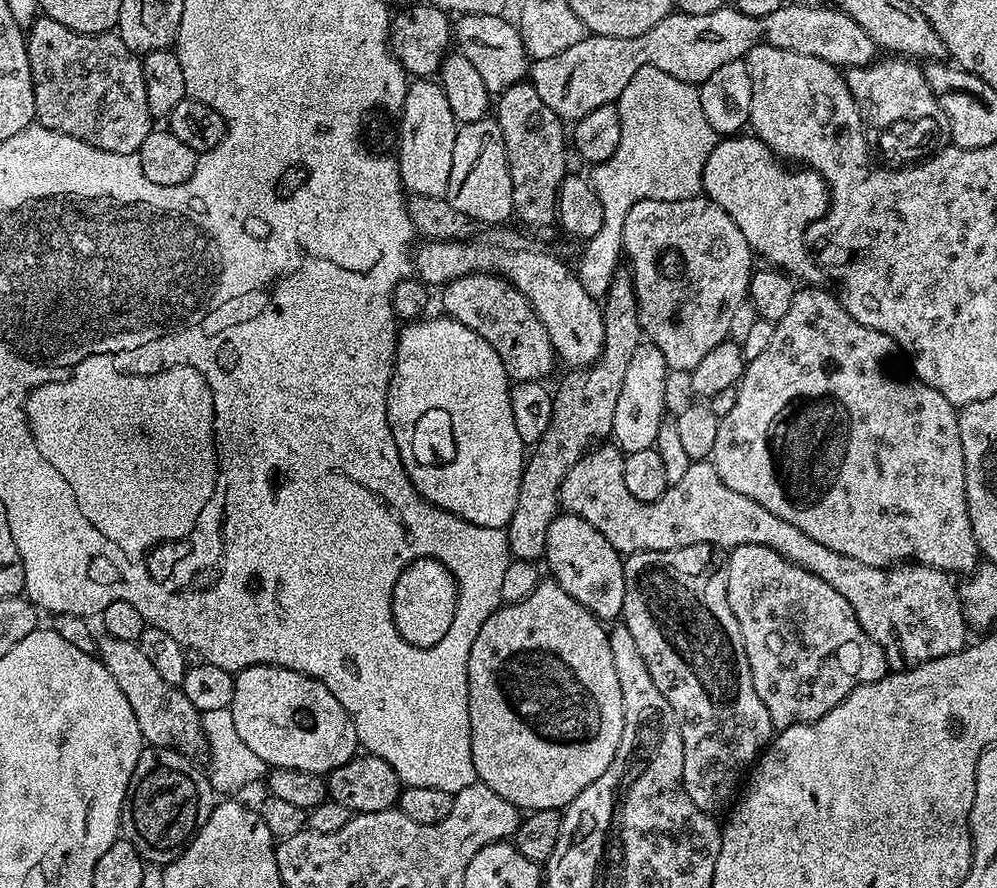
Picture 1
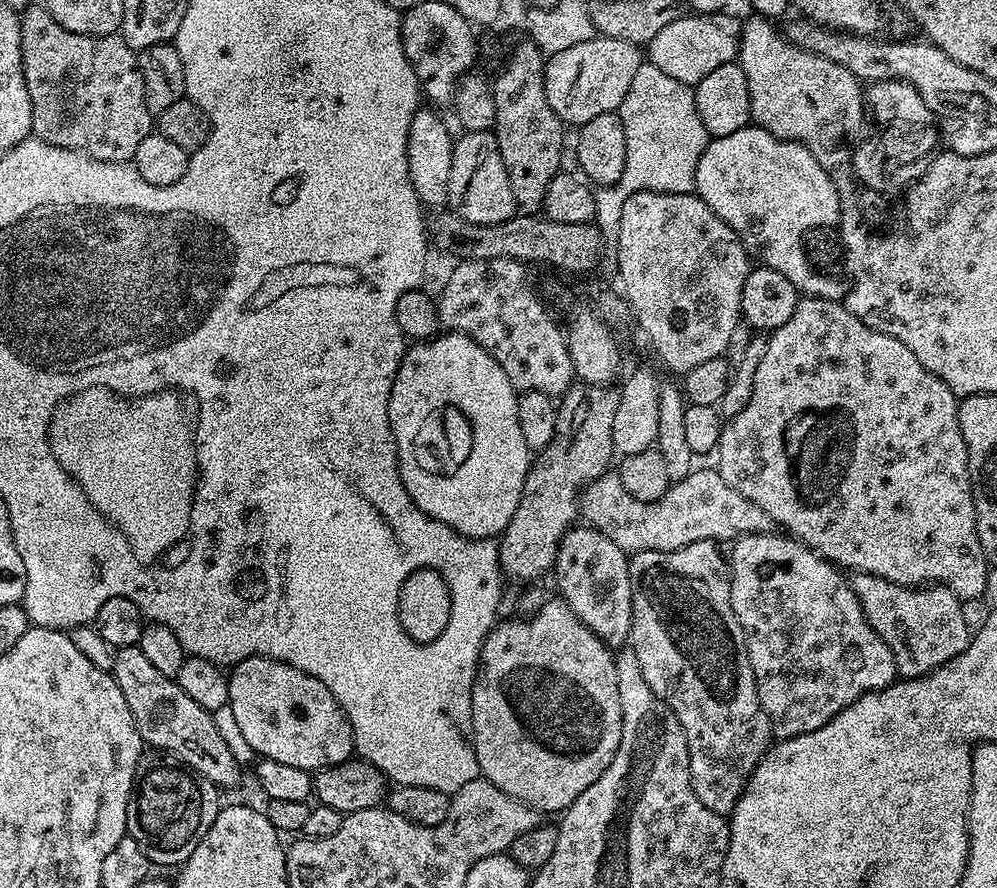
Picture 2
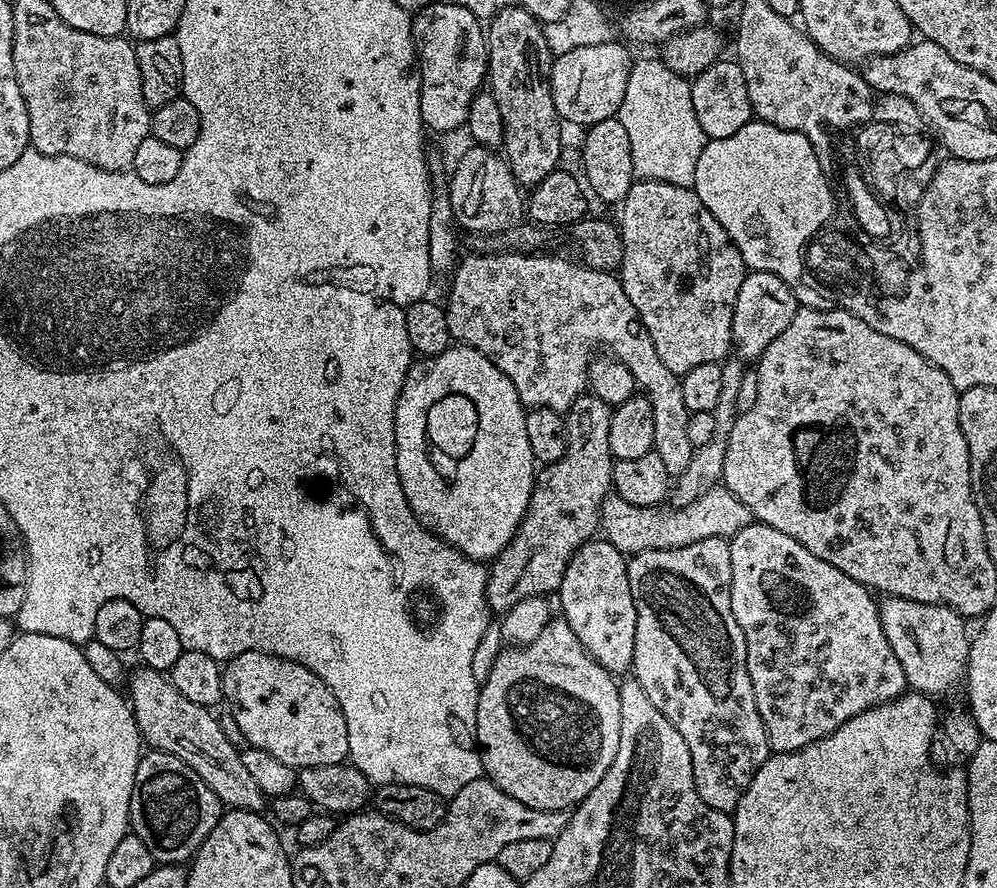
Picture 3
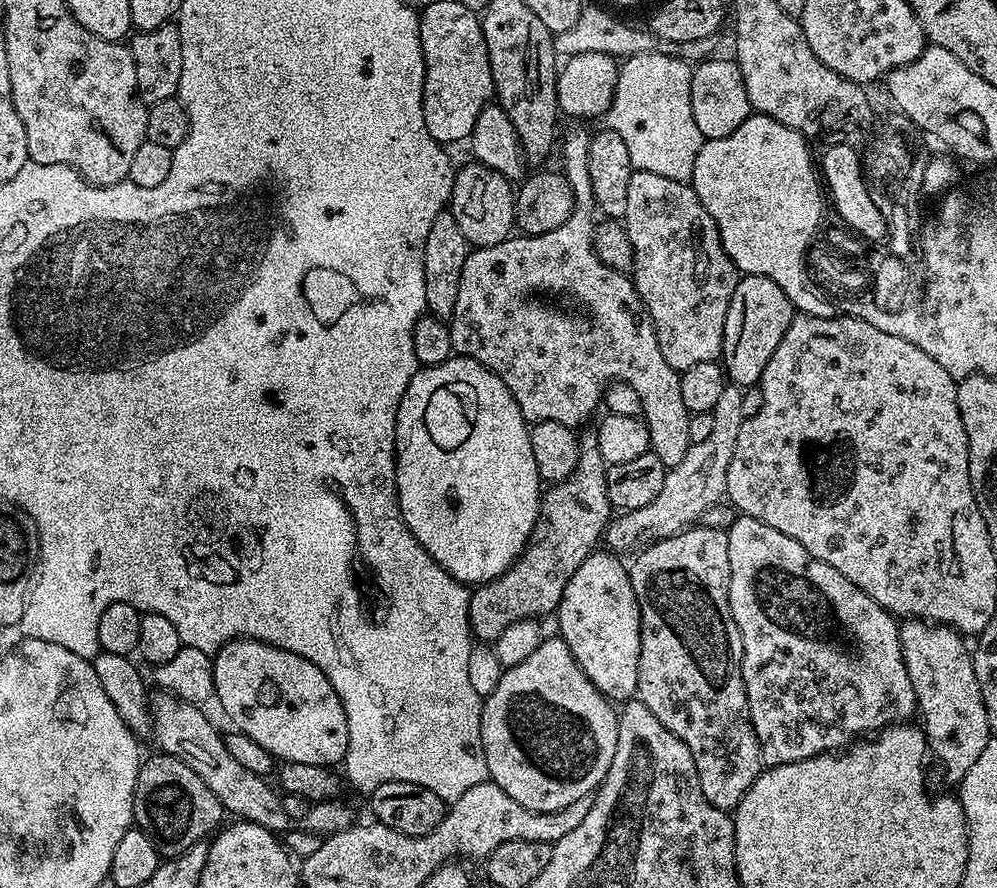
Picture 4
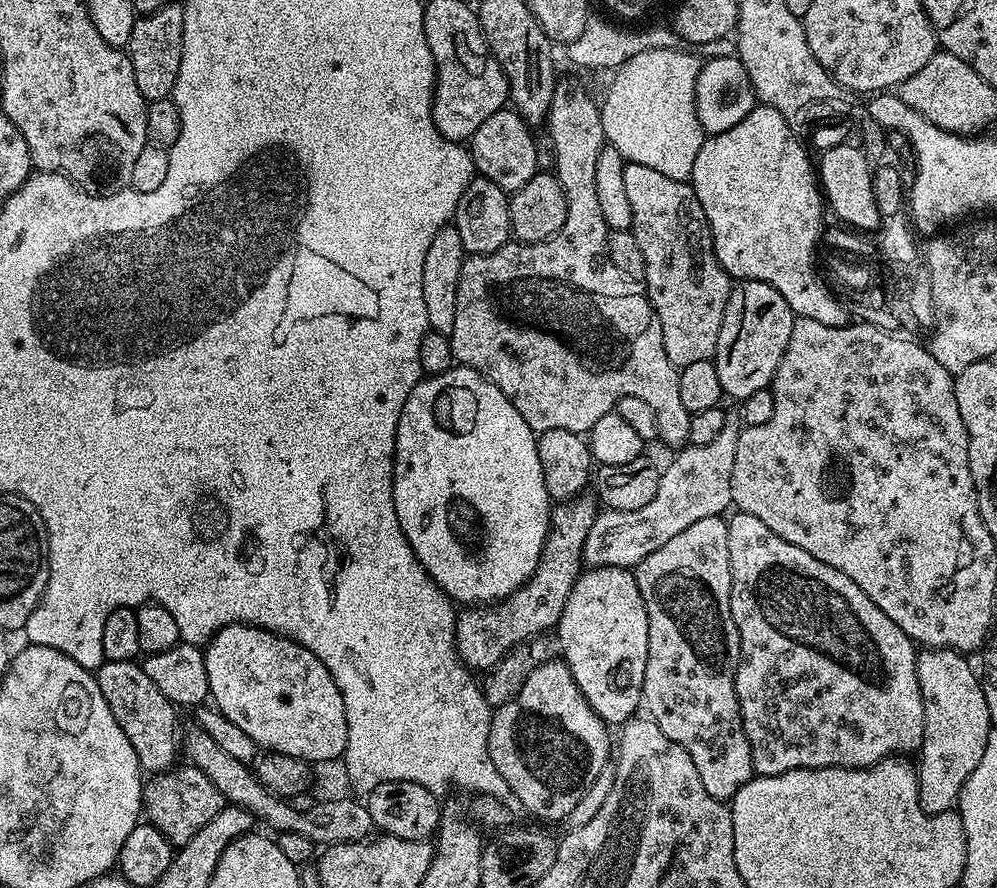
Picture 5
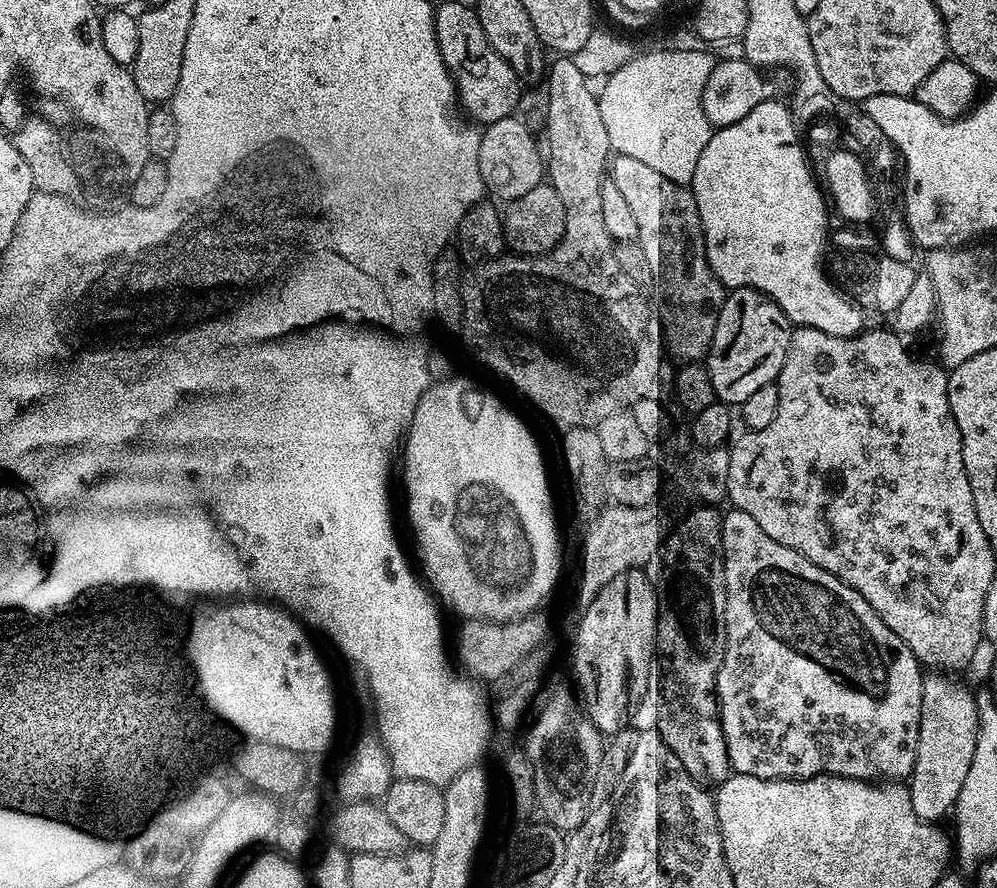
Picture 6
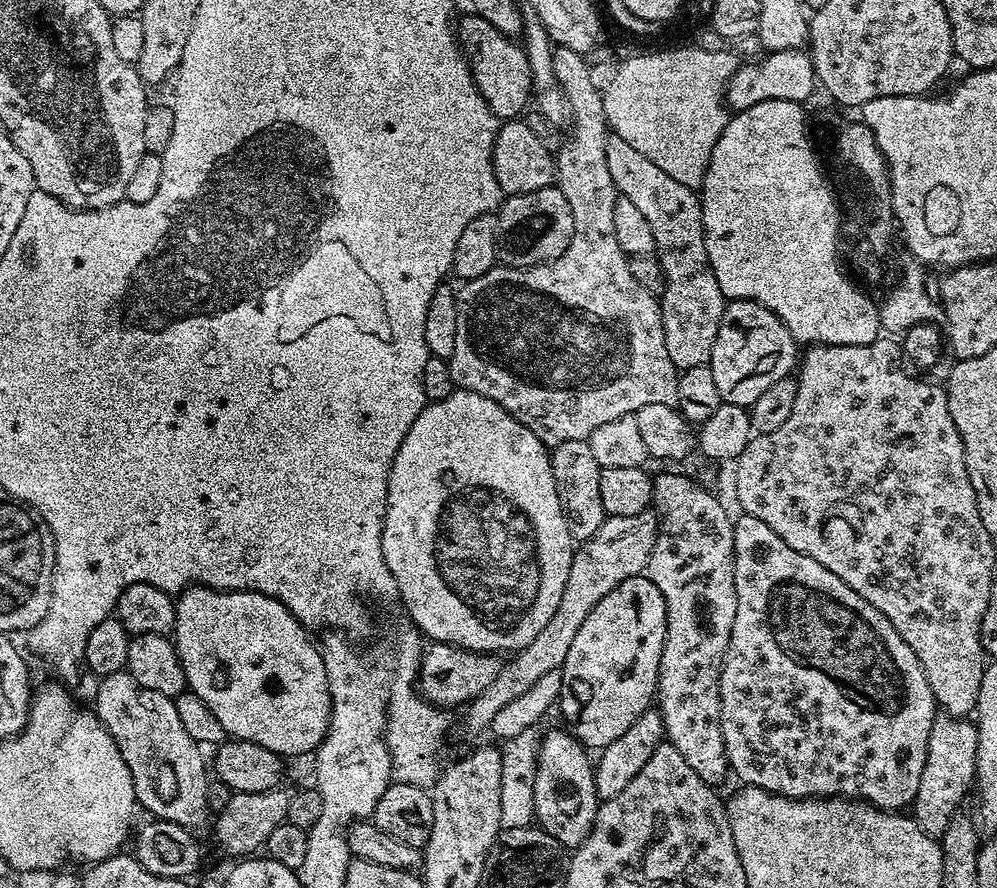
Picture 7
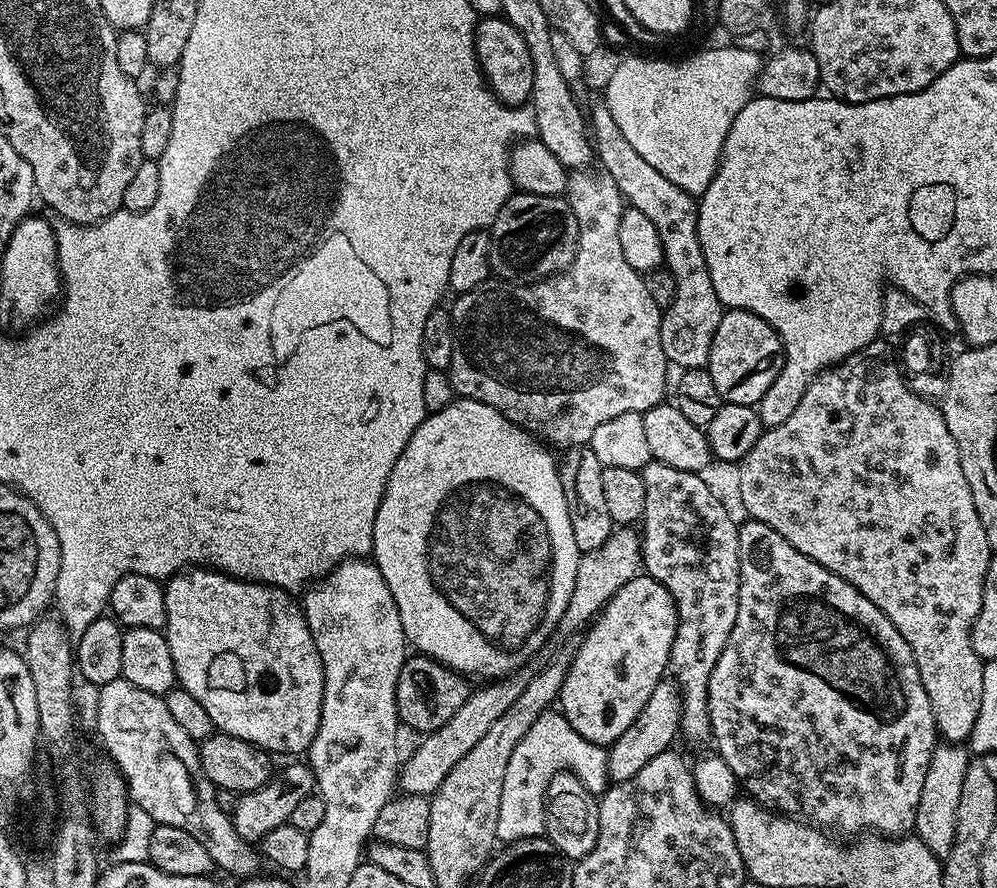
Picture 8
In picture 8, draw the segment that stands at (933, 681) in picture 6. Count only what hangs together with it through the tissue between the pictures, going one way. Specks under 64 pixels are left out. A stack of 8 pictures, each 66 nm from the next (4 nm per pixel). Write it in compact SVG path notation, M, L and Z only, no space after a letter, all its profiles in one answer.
M956 742L937 743L926 770L926 782L922 782L922 795L916 807L914 835L935 856L948 857L954 846L954 834L958 826L958 801L962 795L962 782L966 778L966 766L970 759L967 747Z

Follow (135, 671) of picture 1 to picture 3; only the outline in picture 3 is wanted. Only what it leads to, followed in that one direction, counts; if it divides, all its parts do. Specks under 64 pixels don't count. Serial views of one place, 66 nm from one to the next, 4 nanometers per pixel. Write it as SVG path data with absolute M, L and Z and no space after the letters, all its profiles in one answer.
M143 666L137 668L133 676L131 673L127 677L126 699L132 706L141 741L149 749L182 758L214 790L225 809L263 813L264 792L258 790L253 776L242 766L241 749L226 738L219 719L209 709L198 706L198 702L190 702L190 698L178 694L165 673Z

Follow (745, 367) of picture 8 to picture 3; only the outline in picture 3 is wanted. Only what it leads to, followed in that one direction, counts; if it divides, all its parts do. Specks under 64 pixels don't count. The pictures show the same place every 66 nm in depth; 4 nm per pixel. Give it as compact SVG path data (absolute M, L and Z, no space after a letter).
M749 271L744 277L742 287L738 289L738 302L734 302L734 322L732 323L732 342L735 351L741 357L758 358L790 326L794 314L798 311L796 293L782 278L769 272Z

